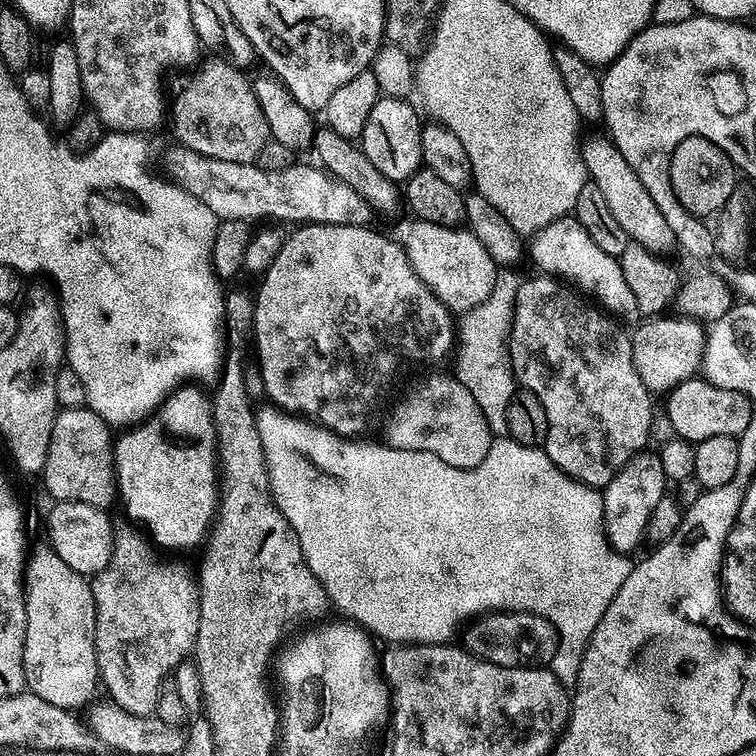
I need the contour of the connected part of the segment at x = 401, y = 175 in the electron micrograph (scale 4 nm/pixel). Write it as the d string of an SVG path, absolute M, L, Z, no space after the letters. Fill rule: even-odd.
M379 100L374 110L370 110L370 118L366 118L366 130L358 141L373 166L383 176L397 182L406 182L424 163L421 113L416 113L410 105L408 100Z

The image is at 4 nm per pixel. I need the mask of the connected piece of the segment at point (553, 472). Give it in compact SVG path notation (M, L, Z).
M275 406L267 407L268 408L262 410L259 409L256 418L256 429L258 430L258 438L262 438L262 450L266 450L266 466L270 474L270 486L274 494L274 502L278 506L278 510L282 510L286 522L290 522L290 526L296 531L296 537L302 546L302 554L306 558L306 566L310 566L310 570L318 578L318 582L322 582L322 586L328 592L329 601L331 601L335 607L337 604L337 606L348 615L345 617L347 617L349 621L355 622L359 627L363 628L365 632L375 637L377 641L389 640L387 643L392 646L415 646L418 644L447 644L453 639L452 635L454 635L456 631L458 631L457 633L461 631L462 626L467 625L473 618L480 618L485 614L491 614L493 612L529 612L530 614L549 620L549 622L556 627L558 635L560 635L556 656L550 662L551 667L556 670L561 670L560 668L568 668L571 664L572 667L579 665L580 660L584 657L586 646L598 626L598 622L602 622L602 614L606 614L606 606L610 606L610 602L614 602L614 594L618 594L618 590L622 590L622 582L626 582L626 578L632 573L634 567L633 561L628 561L631 559L629 559L625 553L613 552L612 545L608 543L608 533L604 531L604 497L597 489L580 484L576 480L569 478L562 470L558 470L558 466L554 466L554 462L550 462L550 458L544 453L543 447L531 448L511 438L493 439L486 458L482 458L482 462L477 468L455 468L454 466L446 466L446 462L442 462L442 458L438 458L429 452L415 452L414 450L402 450L401 448L393 447L384 451L376 450L370 444L356 444L360 442L353 442L351 439L339 436L337 432L332 432L329 428L321 428L319 424L307 418L289 414Z

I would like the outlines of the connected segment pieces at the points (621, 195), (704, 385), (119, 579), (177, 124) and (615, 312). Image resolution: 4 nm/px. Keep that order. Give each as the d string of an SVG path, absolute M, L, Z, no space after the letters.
M607 135L592 136L583 141L580 146L582 162L586 166L591 183L606 194L606 202L610 205L610 211L614 214L618 226L626 230L629 241L640 244L646 250L657 254L668 254L673 247L677 247L678 241L674 230L670 230L670 225L666 218L662 218L662 210L658 210L654 198L650 198L650 193L646 191L646 186L642 186L642 178L634 174L630 162L622 158L618 146L613 144Z
M693 378L682 382L667 393L668 424L681 440L699 442L706 438L718 438L718 434L726 434L739 438L750 426L750 418L754 415L753 401L743 392L731 392L714 386L703 378Z
M117 523L112 534L110 562L90 580L96 607L94 642L102 688L109 692L105 693L112 703L130 714L150 716L156 711L165 680L180 663L193 655L200 625L200 597L193 573L191 576L180 564L152 564L149 541L143 535L140 537L131 523L123 523Z
M227 58L208 60L196 72L196 77L176 96L176 101L170 104L170 124L172 132L177 136L179 147L188 148L192 152L202 154L206 158L214 158L222 162L255 162L262 146L270 138L266 126L266 114L258 104L258 98L252 89L252 80L244 77L239 67L232 64Z
M569 214L560 220L550 222L550 226L536 233L532 243L534 243L534 256L541 273L567 282L573 289L591 298L605 313L613 317L625 316L628 320L637 319L636 321L641 319L638 301L634 298L630 285L626 283L619 259L606 254L606 250L601 250L595 244L594 238L586 234L586 226L582 226L582 222L578 222L575 215Z

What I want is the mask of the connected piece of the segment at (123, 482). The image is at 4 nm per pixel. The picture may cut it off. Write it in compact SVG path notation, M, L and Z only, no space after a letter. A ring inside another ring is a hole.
M188 386L173 392L147 420L121 431L114 440L116 487L119 503L124 503L124 512L129 516L125 517L132 522L141 520L148 527L147 535L151 543L161 544L164 548L196 548L200 543L203 545L218 511L217 427L209 393L200 388L203 387Z

